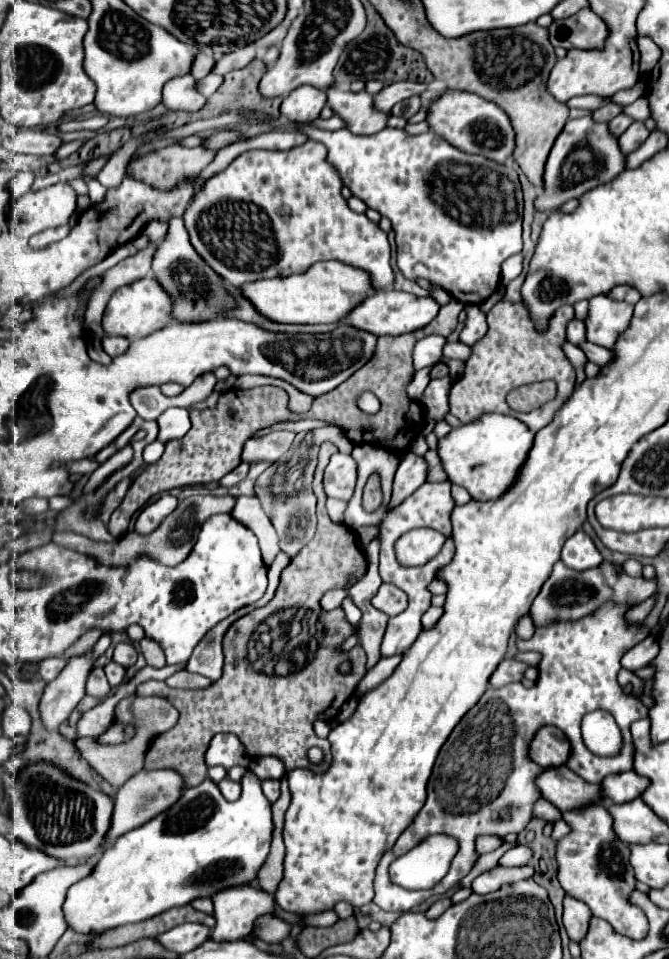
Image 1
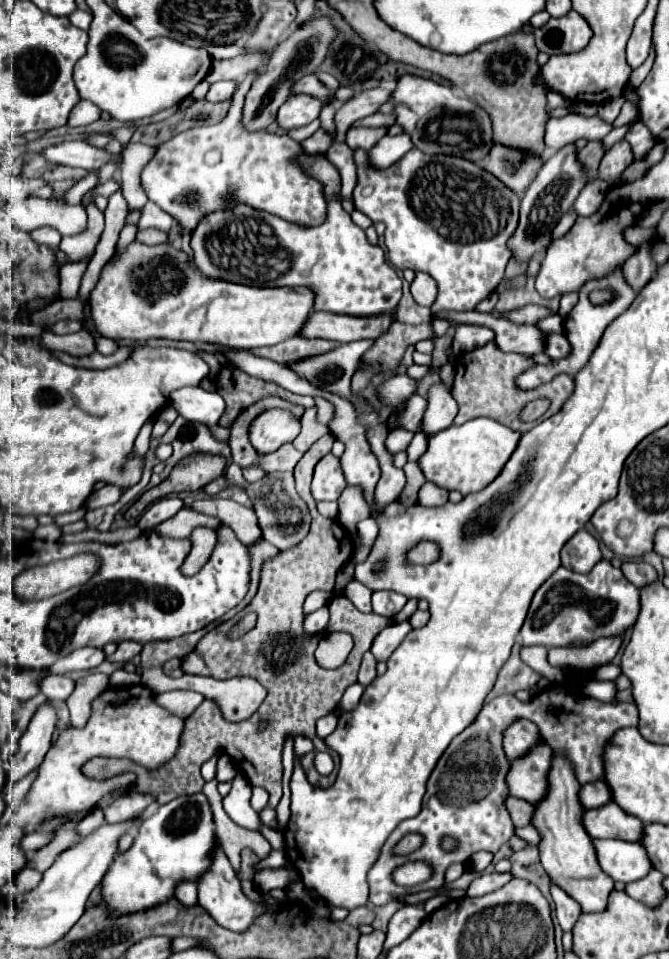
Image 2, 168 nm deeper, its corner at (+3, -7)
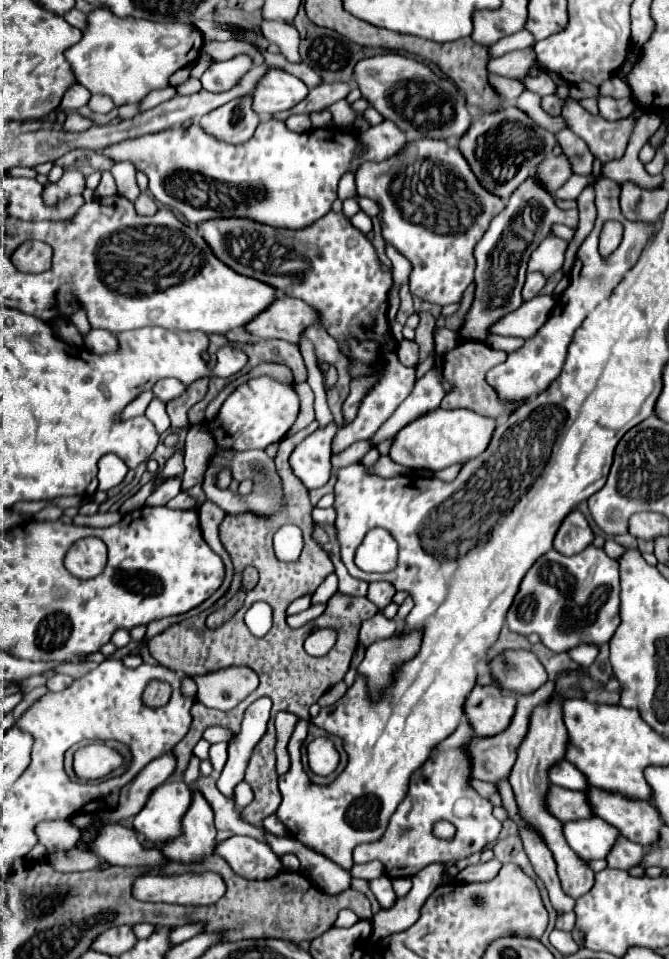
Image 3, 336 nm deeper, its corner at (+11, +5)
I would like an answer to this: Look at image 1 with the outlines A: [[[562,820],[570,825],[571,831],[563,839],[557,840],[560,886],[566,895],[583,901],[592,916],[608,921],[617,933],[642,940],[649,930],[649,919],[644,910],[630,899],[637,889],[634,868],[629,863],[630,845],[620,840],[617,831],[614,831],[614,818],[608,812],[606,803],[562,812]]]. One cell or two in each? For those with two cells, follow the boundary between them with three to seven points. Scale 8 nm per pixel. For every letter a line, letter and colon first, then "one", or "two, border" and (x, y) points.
A: one

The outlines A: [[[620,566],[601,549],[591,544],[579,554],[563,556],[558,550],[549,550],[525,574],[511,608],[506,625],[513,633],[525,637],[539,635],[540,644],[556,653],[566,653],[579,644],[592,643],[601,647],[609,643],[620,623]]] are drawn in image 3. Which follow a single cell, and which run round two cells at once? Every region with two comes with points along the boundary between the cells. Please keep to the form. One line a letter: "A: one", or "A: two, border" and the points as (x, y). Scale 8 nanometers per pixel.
A: one

